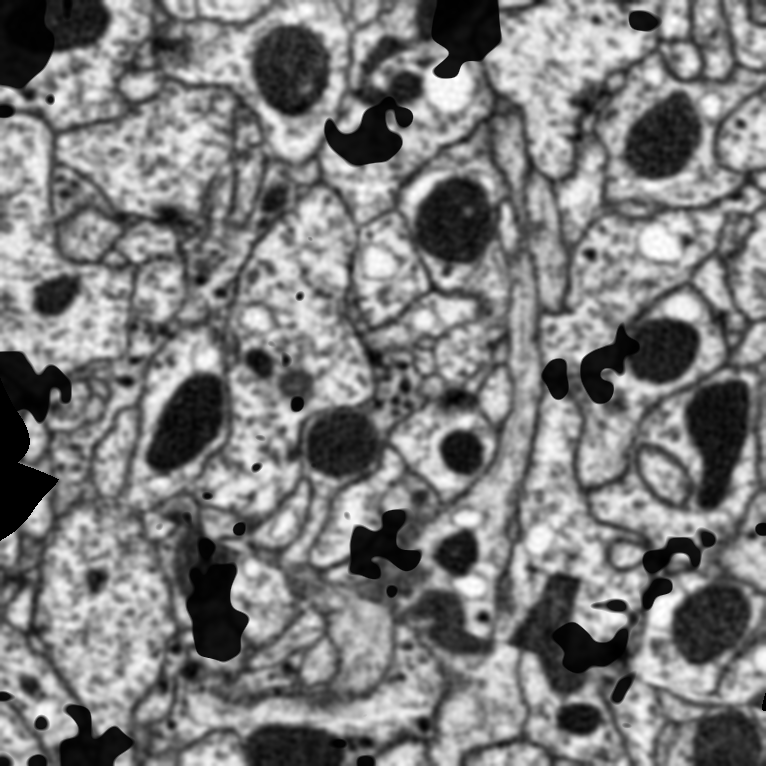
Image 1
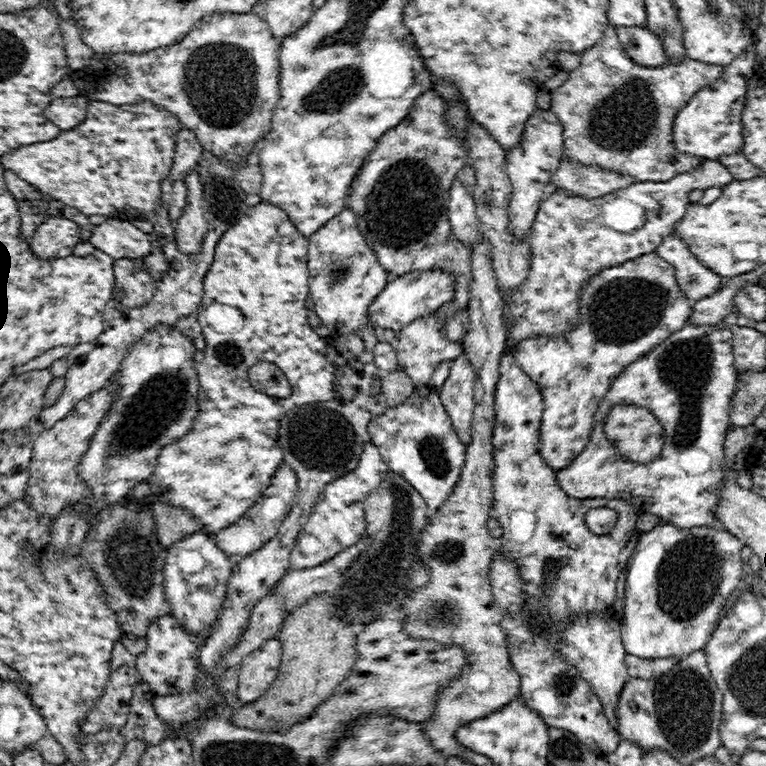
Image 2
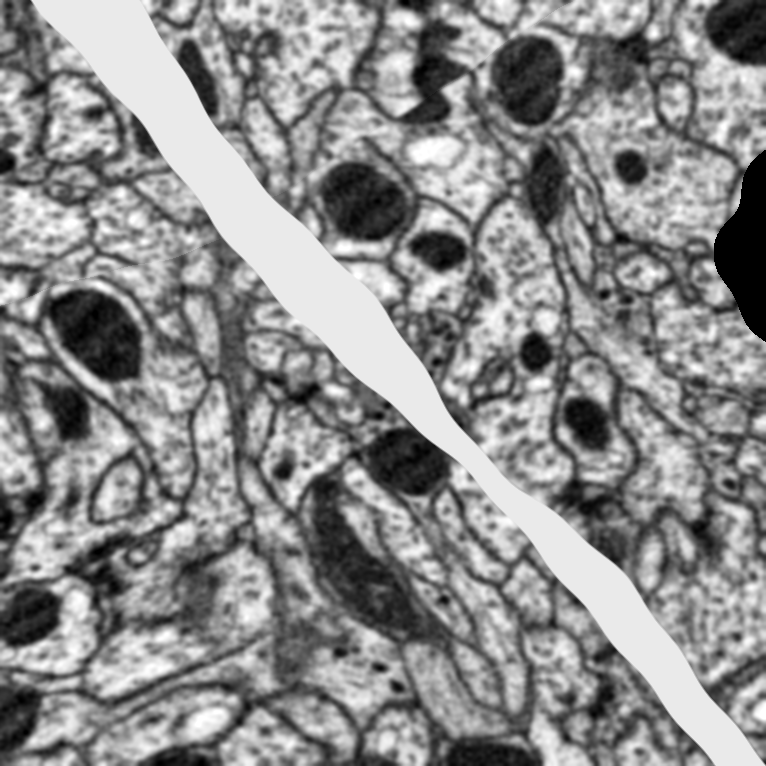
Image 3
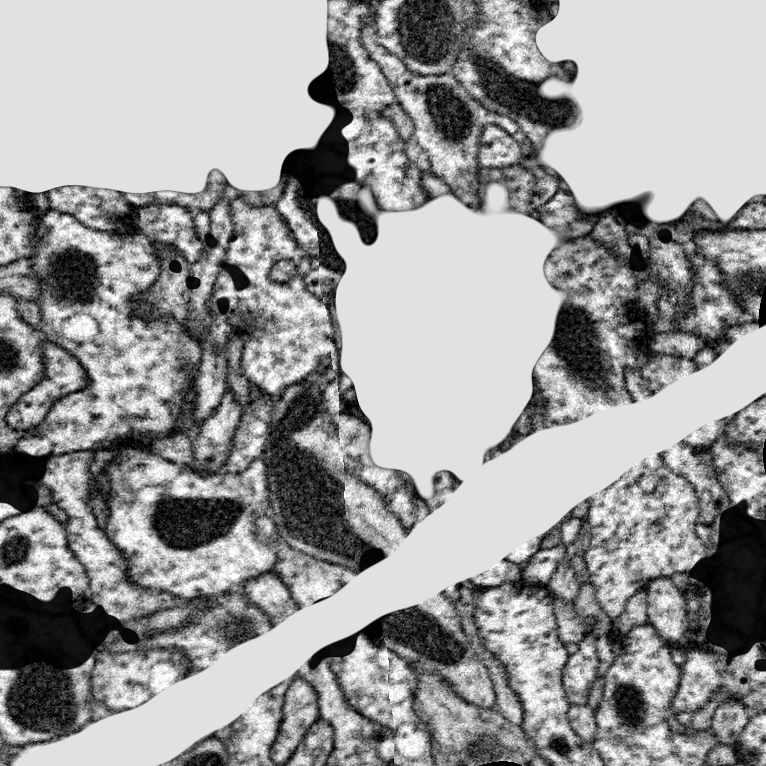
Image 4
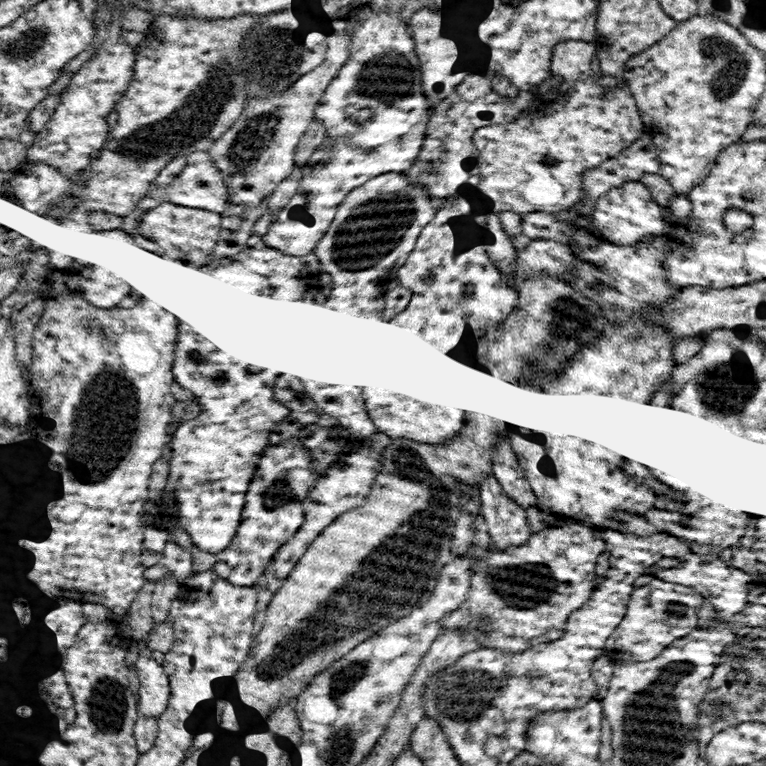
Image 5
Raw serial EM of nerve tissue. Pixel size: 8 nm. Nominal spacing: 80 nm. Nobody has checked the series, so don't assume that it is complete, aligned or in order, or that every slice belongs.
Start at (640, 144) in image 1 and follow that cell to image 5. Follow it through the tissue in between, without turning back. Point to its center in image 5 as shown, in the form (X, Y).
(629, 19)

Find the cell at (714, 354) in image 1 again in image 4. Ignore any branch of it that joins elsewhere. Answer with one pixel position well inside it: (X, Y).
(88, 279)

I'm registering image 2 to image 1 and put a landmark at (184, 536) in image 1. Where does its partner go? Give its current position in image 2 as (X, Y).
(104, 529)

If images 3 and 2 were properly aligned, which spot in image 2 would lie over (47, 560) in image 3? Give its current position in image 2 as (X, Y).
(692, 504)

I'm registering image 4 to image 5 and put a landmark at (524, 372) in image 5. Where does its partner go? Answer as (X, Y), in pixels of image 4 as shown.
(193, 352)

